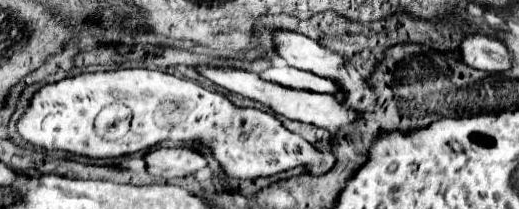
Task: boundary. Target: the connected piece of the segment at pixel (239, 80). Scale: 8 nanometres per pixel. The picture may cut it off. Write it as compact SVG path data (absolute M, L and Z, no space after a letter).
M196 65L194 67L200 75L204 75L206 79L210 79L212 83L238 93L242 97L248 99L256 99L262 105L270 107L274 113L286 117L286 119L294 119L294 121L302 121L302 123L312 123L316 127L324 127L330 133L336 133L336 129L340 129L344 123L356 119L356 113L346 109L344 105L340 105L332 95L324 95L324 93L314 93L314 91L296 91L292 87L280 87L280 83L268 83L266 79L260 79L258 73L250 71L250 69L236 69L236 67L212 67L212 65Z

